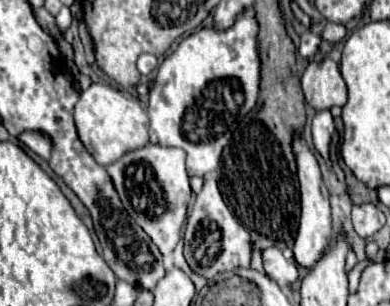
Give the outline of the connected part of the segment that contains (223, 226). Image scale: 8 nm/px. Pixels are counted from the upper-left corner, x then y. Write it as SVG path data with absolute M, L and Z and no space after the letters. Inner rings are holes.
M211 180L203 184L203 190L197 194L193 212L187 218L185 228L185 260L191 266L193 272L199 276L213 280L221 270L233 270L233 268L247 268L251 264L251 238L249 232L237 222L237 218L231 214L227 204L223 202L223 196L217 188L217 182Z

